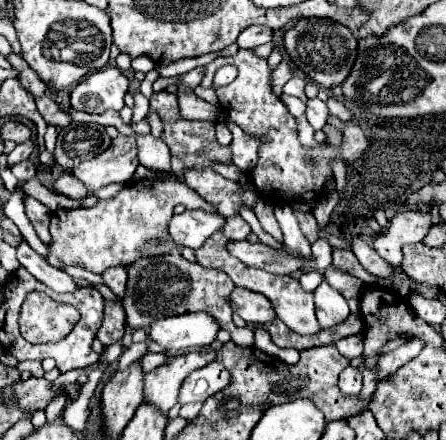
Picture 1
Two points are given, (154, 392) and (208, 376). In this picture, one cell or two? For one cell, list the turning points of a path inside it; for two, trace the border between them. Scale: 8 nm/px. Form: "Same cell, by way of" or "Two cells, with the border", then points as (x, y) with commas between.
Two cells, with the border (177, 402), (180, 386), (184, 378), (194, 370), (203, 368), (215, 361)

